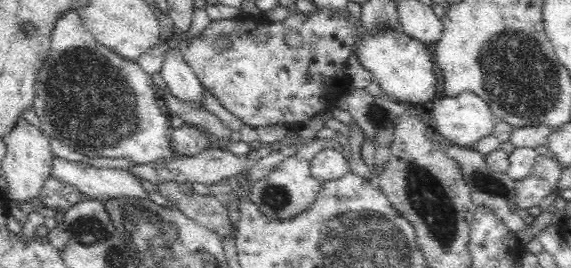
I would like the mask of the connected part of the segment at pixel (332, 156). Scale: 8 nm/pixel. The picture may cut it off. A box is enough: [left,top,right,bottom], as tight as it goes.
[310,148,350,184]

